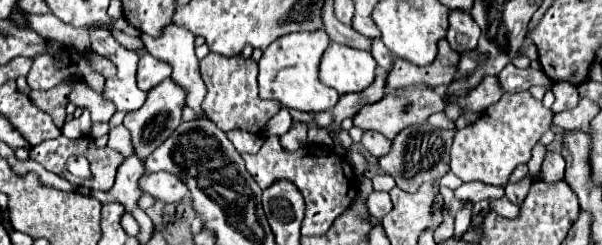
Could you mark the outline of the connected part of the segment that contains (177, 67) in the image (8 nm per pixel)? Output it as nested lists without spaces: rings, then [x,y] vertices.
[[[168,24],[168,28],[164,28],[158,38],[148,34],[140,34],[140,38],[154,58],[172,66],[174,82],[188,90],[186,104],[196,112],[202,112],[200,104],[206,96],[206,86],[200,76],[200,62],[194,52],[194,34],[176,24]]]

